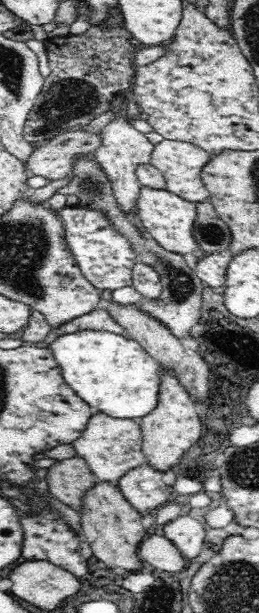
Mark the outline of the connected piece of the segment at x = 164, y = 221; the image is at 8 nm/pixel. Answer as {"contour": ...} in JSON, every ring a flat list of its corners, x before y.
{"contour":[[140,185,140,191,136,202,139,220,153,239,160,242,165,250,176,251,177,254,187,254,199,250,199,245,194,240,192,233,194,219,196,218,196,204,188,199,181,198,173,191,155,189]]}

